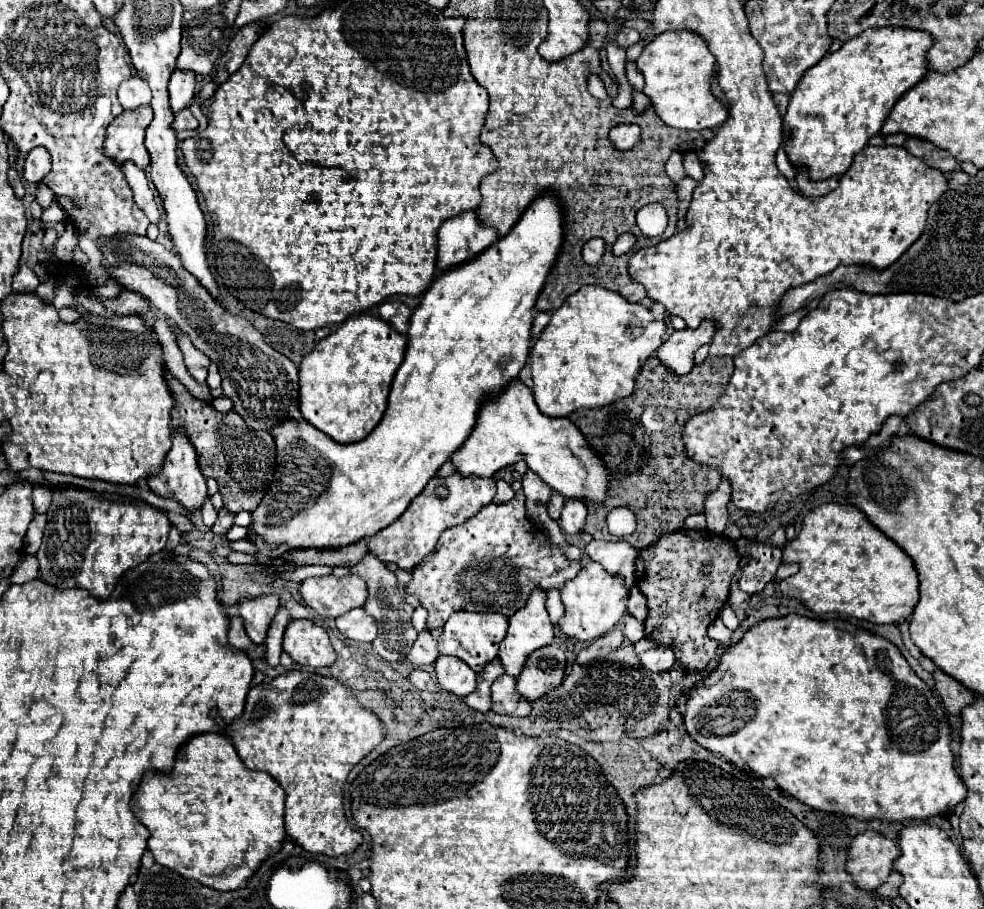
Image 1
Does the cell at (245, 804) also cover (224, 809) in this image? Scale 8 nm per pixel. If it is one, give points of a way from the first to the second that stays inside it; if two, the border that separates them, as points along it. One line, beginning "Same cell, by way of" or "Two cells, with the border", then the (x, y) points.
Same cell, by way of (235, 807)

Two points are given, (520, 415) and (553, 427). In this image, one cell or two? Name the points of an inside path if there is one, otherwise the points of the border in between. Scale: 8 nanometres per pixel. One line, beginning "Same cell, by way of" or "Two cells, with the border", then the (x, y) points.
Same cell, by way of (523, 425)

